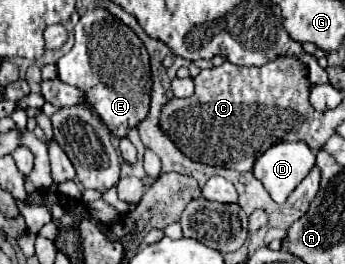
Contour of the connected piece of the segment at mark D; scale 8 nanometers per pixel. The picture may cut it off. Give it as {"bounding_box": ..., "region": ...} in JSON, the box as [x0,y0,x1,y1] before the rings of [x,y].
{"bounding_box":[253,143,315,203],"region":[[[277,143],[253,165],[253,175],[263,183],[275,203],[283,203],[315,165],[315,153],[305,143]]]}

